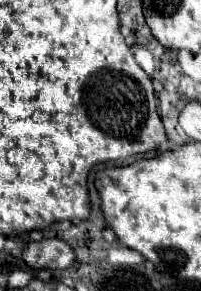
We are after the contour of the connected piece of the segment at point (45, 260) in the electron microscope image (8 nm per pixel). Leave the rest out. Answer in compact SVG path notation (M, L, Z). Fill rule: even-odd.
M45 237L43 241L29 241L23 259L33 269L67 269L75 263L75 251L63 239Z

